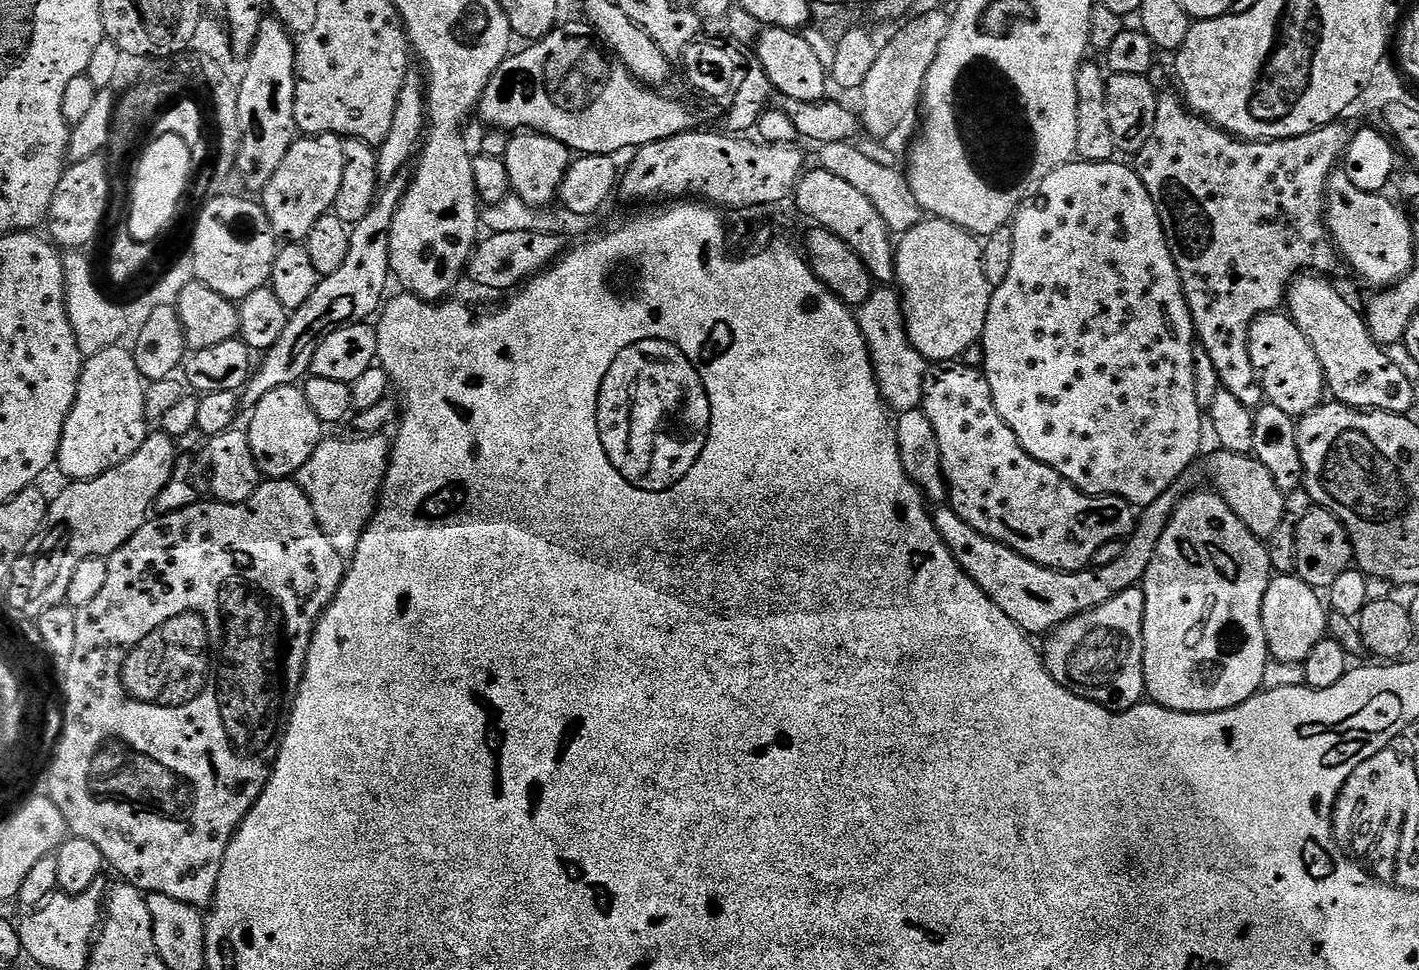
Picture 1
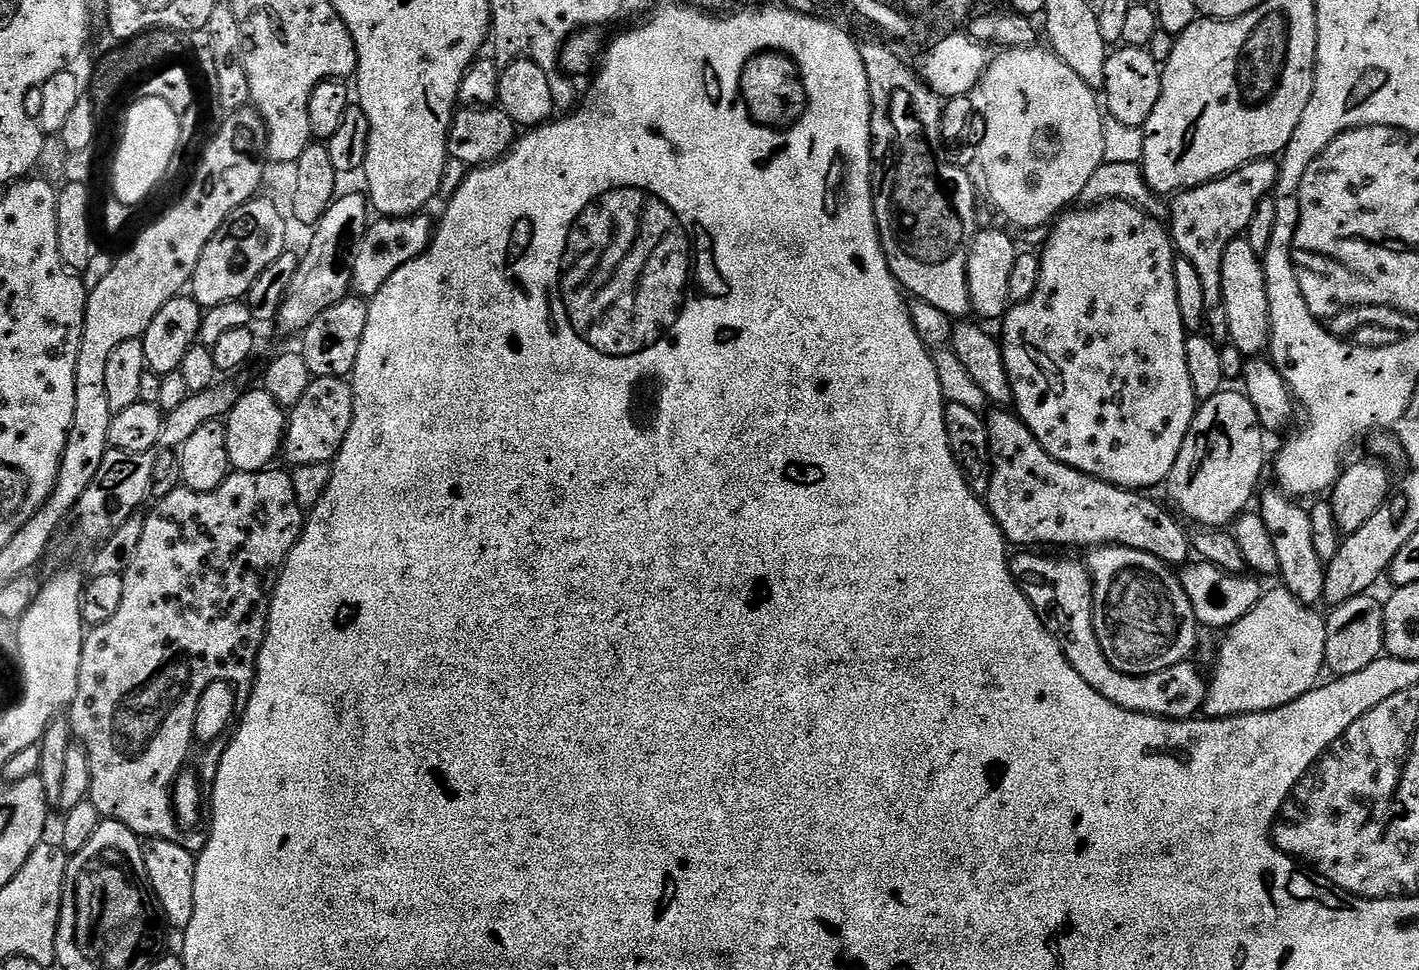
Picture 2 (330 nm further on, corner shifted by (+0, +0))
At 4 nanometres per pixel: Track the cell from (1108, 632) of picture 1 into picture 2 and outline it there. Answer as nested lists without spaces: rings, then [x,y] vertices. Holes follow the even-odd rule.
[[[1120,544],[1091,549],[1087,556],[1086,567],[1092,574],[1093,582],[1092,617],[1094,618],[1094,630],[1098,634],[1098,646],[1102,646],[1102,654],[1110,662],[1110,666],[1114,666],[1114,670],[1122,670],[1122,674],[1127,676],[1149,676],[1158,670],[1166,670],[1175,664],[1185,663],[1191,657],[1188,655],[1196,648],[1198,625],[1194,614],[1194,606],[1190,606],[1190,598],[1186,598],[1186,590],[1180,584],[1179,575],[1169,565],[1164,564],[1158,558],[1154,558],[1154,554],[1146,554],[1142,550],[1134,550],[1133,548],[1123,548]]]

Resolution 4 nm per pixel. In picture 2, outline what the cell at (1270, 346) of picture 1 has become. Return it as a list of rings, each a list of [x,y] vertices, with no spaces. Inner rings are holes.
[[[1241,238],[1226,246],[1226,254],[1222,258],[1222,294],[1222,318],[1228,323],[1231,347],[1238,349],[1245,358],[1267,353],[1272,339],[1268,283],[1261,253],[1255,252],[1247,239]]]

